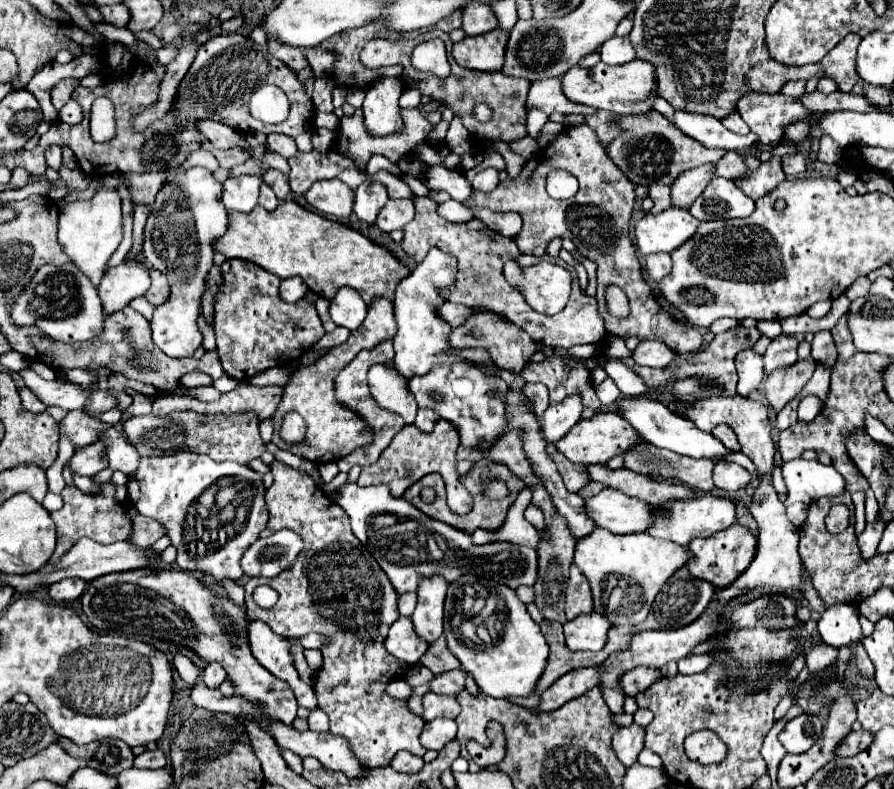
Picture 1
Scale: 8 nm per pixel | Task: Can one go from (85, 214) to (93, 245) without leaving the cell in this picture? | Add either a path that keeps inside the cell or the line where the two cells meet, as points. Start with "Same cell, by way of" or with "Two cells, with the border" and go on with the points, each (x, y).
Same cell, by way of (89, 230)

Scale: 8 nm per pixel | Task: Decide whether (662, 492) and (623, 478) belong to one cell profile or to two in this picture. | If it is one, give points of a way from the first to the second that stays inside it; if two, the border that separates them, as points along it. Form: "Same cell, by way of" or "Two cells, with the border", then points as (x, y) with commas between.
Same cell, by way of (643, 485)

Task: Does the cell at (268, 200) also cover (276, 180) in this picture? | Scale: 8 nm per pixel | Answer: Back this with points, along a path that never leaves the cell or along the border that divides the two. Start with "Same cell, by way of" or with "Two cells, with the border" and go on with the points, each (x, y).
Two cells, with the border (262, 182), (267, 183), (267, 185), (269, 185), (269, 187), (273, 189), (275, 195), (277, 196), (277, 199), (279, 199), (280, 202)

